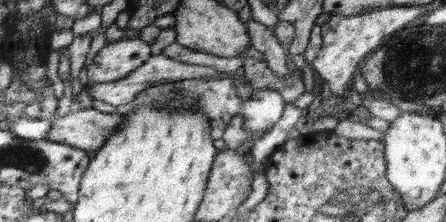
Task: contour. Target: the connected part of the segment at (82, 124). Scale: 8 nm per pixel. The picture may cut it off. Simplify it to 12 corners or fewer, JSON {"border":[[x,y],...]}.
{"border":[[74,109],[51,121],[45,140],[98,151],[117,131],[117,113]]}

